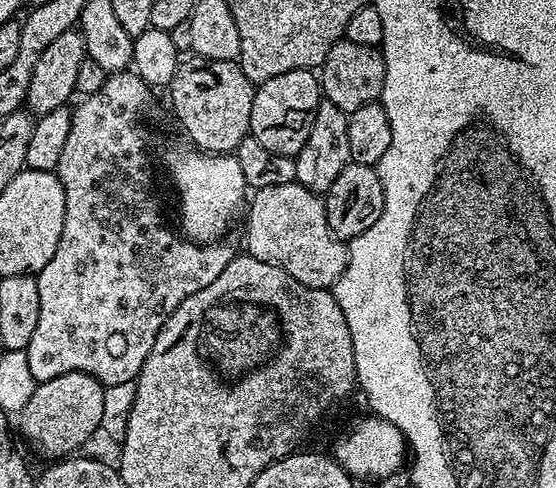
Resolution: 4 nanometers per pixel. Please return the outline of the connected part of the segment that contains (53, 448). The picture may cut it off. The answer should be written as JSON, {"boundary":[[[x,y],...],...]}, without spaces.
{"boundary":[[[71,371],[67,375],[55,375],[36,387],[27,405],[19,412],[21,433],[49,459],[65,459],[76,454],[101,429],[103,397],[106,386],[91,375]]]}

